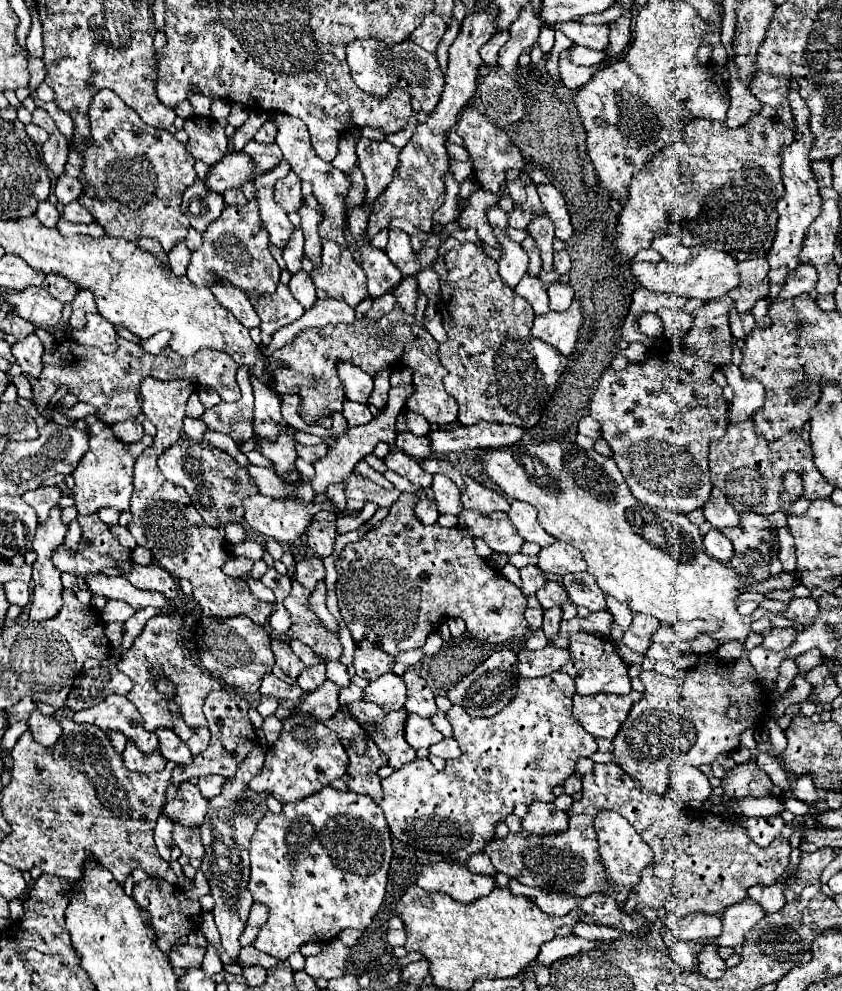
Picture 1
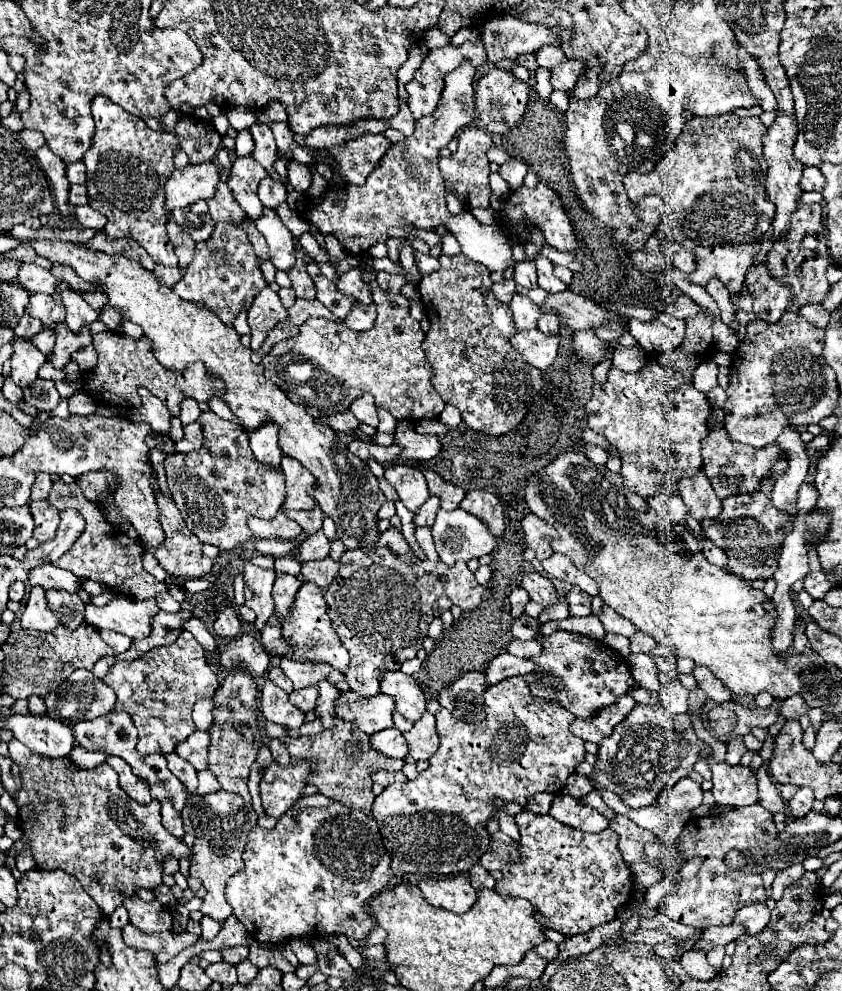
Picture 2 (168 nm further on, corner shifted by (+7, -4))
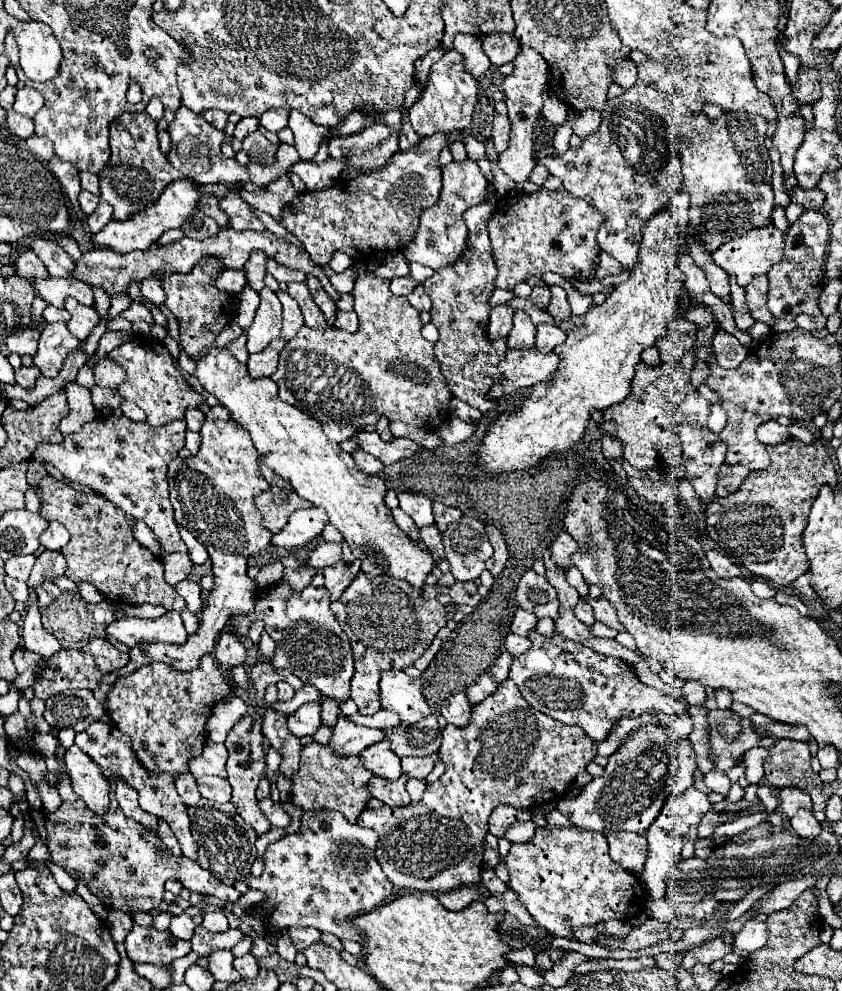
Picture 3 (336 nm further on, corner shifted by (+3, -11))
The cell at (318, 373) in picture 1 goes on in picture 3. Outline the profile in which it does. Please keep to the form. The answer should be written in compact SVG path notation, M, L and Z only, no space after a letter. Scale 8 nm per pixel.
M360 273L352 294L354 310L360 317L360 327L356 333L346 333L334 327L328 327L326 331L302 327L298 335L284 345L278 371L272 375L272 381L278 385L280 399L292 403L320 423L334 421L346 427L362 429L364 425L376 425L376 421L386 415L390 421L406 421L416 427L438 429L450 419L448 403L452 393L448 391L446 379L440 373L440 365L434 357L434 345L420 333L420 313L408 303L406 297L398 297L390 291L390 279L376 275Z

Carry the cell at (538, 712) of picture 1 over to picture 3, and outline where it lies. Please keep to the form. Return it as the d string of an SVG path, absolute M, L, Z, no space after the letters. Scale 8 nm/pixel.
M506 679L498 685L496 693L472 707L472 721L466 727L448 725L442 731L440 759L446 763L446 773L430 783L420 801L412 801L406 807L380 807L364 809L358 817L360 827L370 827L378 833L376 859L386 877L402 889L442 893L462 885L478 885L482 873L482 849L488 833L488 817L498 805L510 805L516 809L530 809L544 803L556 803L574 783L578 773L586 771L586 765L596 755L596 743L580 731L576 725L566 725L544 713L536 711L524 701L516 683Z

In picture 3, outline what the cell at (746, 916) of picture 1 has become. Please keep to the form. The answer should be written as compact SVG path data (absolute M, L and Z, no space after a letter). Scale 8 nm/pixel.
M720 937L716 939L710 939L710 941L704 941L702 945L690 949L684 953L684 959L682 959L682 967L684 969L692 969L692 965L696 963L706 963L710 965L712 961L718 961L722 959L726 953L730 953L732 947L728 947Z

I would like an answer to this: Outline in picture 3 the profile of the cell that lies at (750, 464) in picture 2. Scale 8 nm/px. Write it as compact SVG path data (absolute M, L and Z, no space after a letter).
M724 463L720 467L716 497L728 497L730 493L734 493L748 473L750 473L750 469L744 469L744 465L726 465Z

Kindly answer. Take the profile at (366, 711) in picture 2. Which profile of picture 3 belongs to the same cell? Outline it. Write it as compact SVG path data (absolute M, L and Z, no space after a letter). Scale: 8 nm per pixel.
M340 717L328 745L334 749L338 757L350 757L350 755L358 755L360 749L366 749L368 745L374 745L382 739L384 739L384 731L358 727L346 721L346 717Z

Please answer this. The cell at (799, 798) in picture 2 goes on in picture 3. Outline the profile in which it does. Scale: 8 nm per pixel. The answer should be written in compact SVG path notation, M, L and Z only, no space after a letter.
M800 809L792 819L790 819L790 827L796 831L798 837L802 839L814 839L820 835L822 831L822 825L816 821L816 817L806 811L806 809Z

